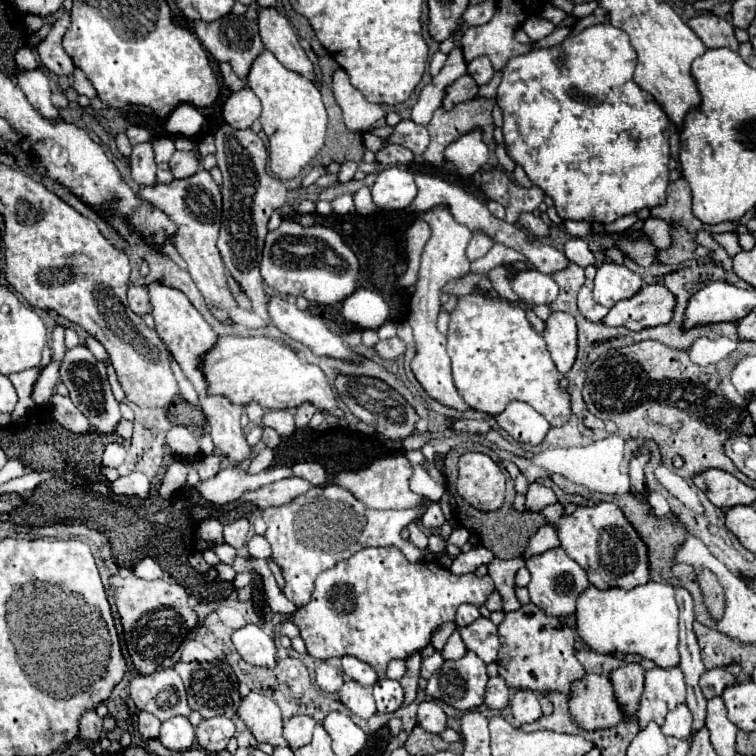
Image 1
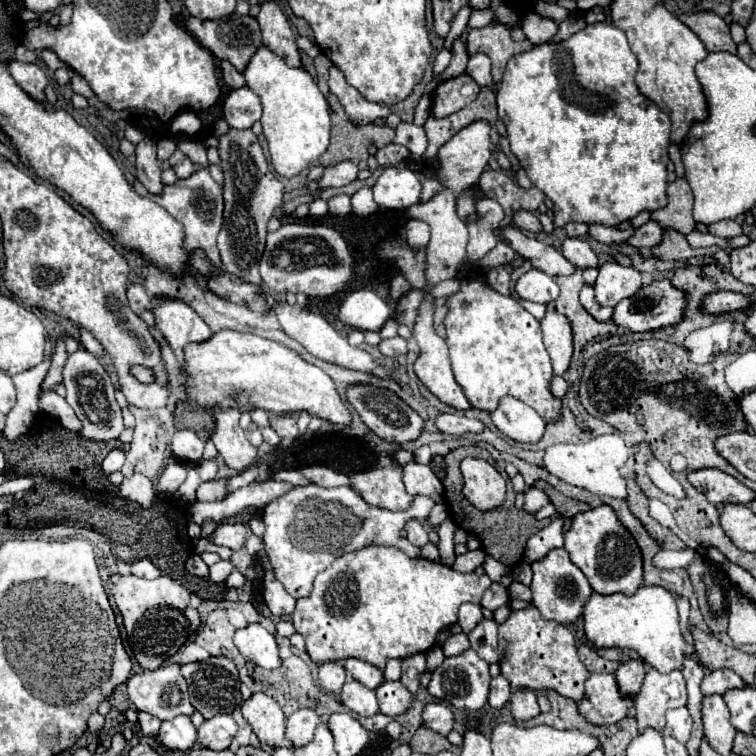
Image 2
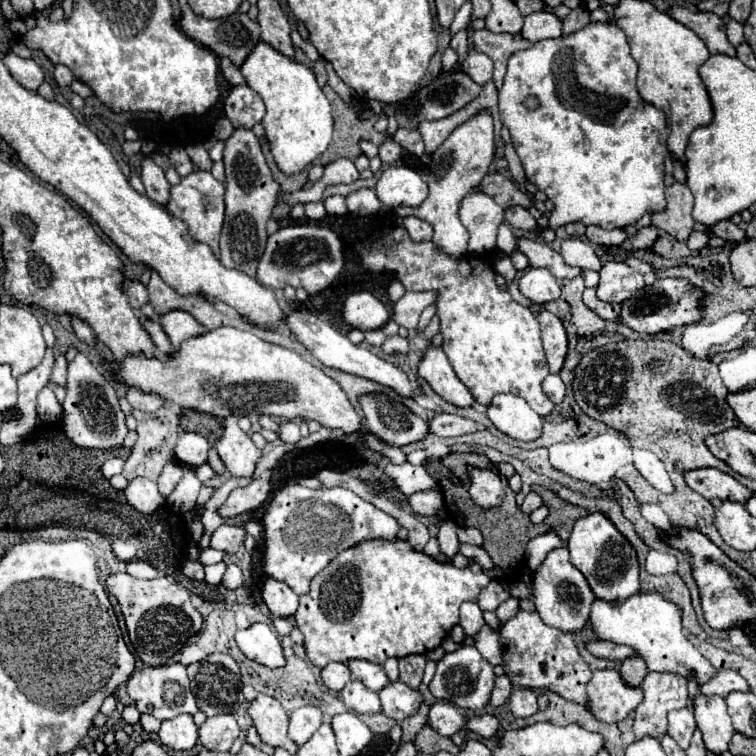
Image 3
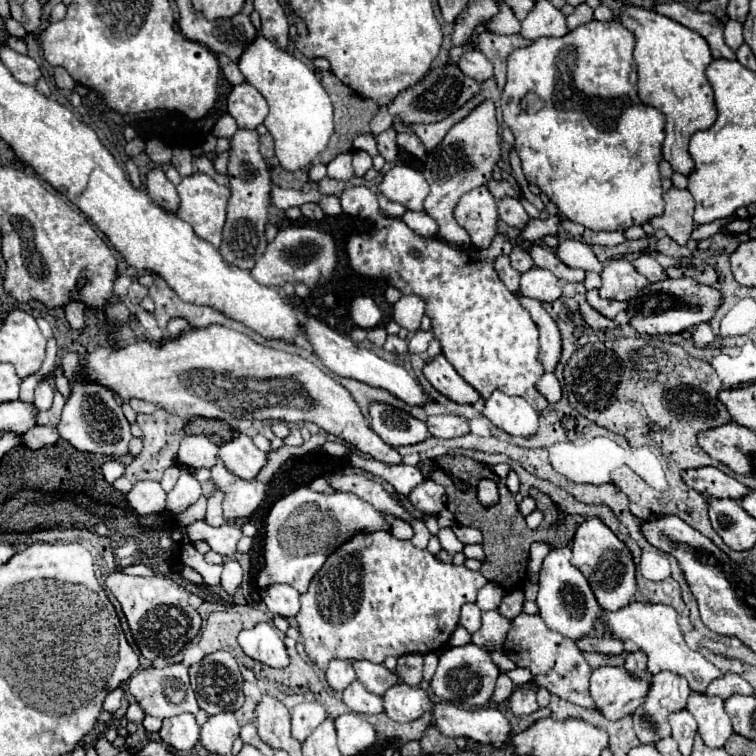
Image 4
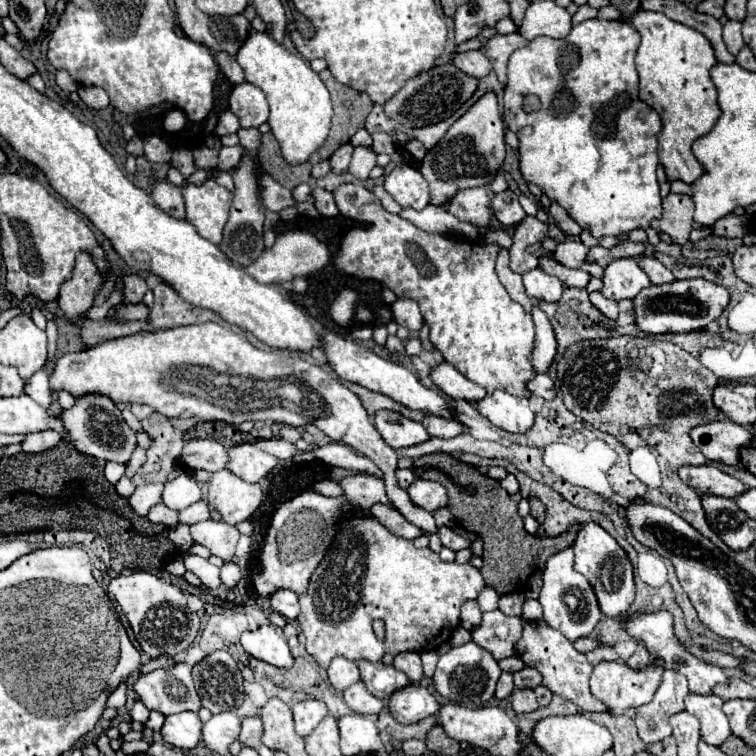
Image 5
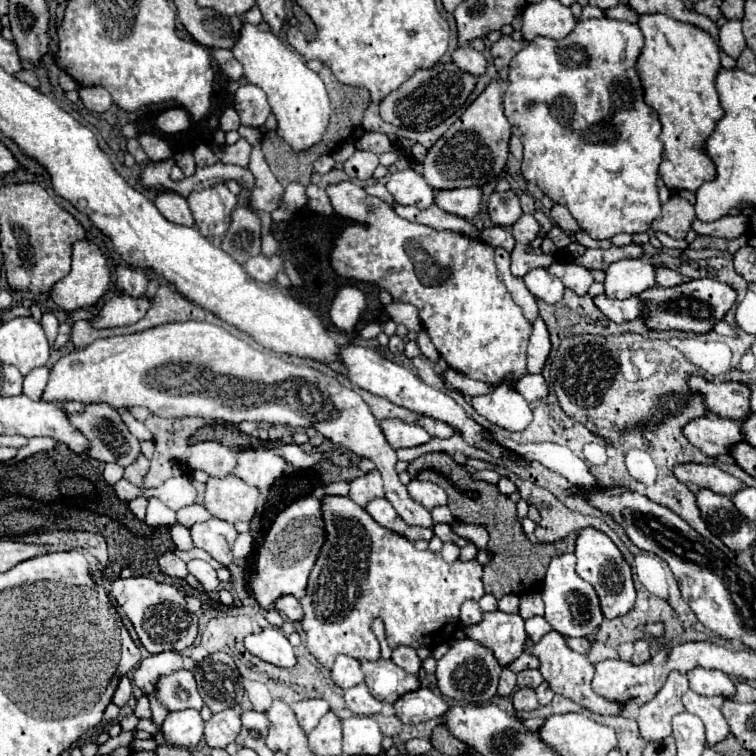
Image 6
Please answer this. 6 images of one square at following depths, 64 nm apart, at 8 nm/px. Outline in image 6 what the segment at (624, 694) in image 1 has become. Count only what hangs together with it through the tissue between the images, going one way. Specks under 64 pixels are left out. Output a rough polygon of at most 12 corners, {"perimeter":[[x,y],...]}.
{"perimeter":[[636,640],[632,662],[644,664],[650,658],[650,644]]}

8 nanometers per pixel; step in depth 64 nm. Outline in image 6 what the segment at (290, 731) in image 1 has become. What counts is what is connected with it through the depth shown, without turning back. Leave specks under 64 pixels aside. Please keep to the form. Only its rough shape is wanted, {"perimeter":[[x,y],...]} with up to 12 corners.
{"perimeter":[[302,700],[292,710],[304,732],[312,732],[330,710],[326,700]]}

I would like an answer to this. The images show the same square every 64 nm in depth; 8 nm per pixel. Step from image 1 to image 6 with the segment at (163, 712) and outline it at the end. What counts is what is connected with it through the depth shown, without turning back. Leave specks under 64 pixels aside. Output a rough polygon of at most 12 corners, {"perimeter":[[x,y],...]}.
{"perimeter":[[188,670],[160,680],[156,698],[172,712],[204,700]]}

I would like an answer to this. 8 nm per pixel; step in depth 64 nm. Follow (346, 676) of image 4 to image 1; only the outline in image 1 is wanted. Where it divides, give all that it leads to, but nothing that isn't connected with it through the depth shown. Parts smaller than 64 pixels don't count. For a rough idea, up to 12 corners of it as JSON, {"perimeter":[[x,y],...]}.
{"perimeter":[[320,662],[316,684],[324,692],[338,692],[344,684],[340,666]]}

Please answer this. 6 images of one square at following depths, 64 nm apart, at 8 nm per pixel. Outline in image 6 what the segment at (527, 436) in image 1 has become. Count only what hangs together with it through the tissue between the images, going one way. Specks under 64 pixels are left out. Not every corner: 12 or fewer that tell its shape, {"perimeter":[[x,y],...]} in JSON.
{"perimeter":[[508,384],[474,396],[492,424],[520,432],[532,422],[528,402]]}

